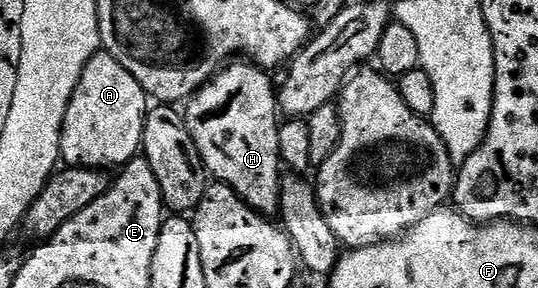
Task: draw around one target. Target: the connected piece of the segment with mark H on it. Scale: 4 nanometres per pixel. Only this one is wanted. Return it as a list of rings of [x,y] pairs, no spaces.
[[[231,61],[185,103],[193,141],[212,180],[232,187],[248,205],[268,217],[279,215],[279,125],[281,103],[266,70],[250,61]]]

